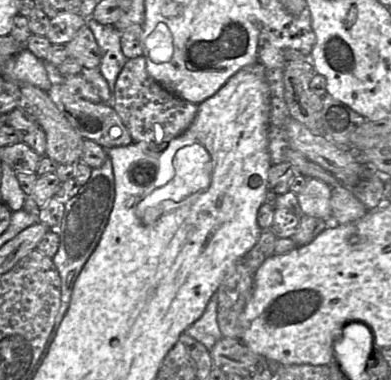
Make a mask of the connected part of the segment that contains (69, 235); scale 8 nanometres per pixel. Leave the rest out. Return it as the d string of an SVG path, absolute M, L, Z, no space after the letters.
M108 157L101 167L92 169L89 180L65 204L64 214L56 228L60 237L59 247L52 257L61 280L60 307L44 351L48 345L52 344L59 325L68 310L75 281L100 241L113 208L114 198L113 166Z

